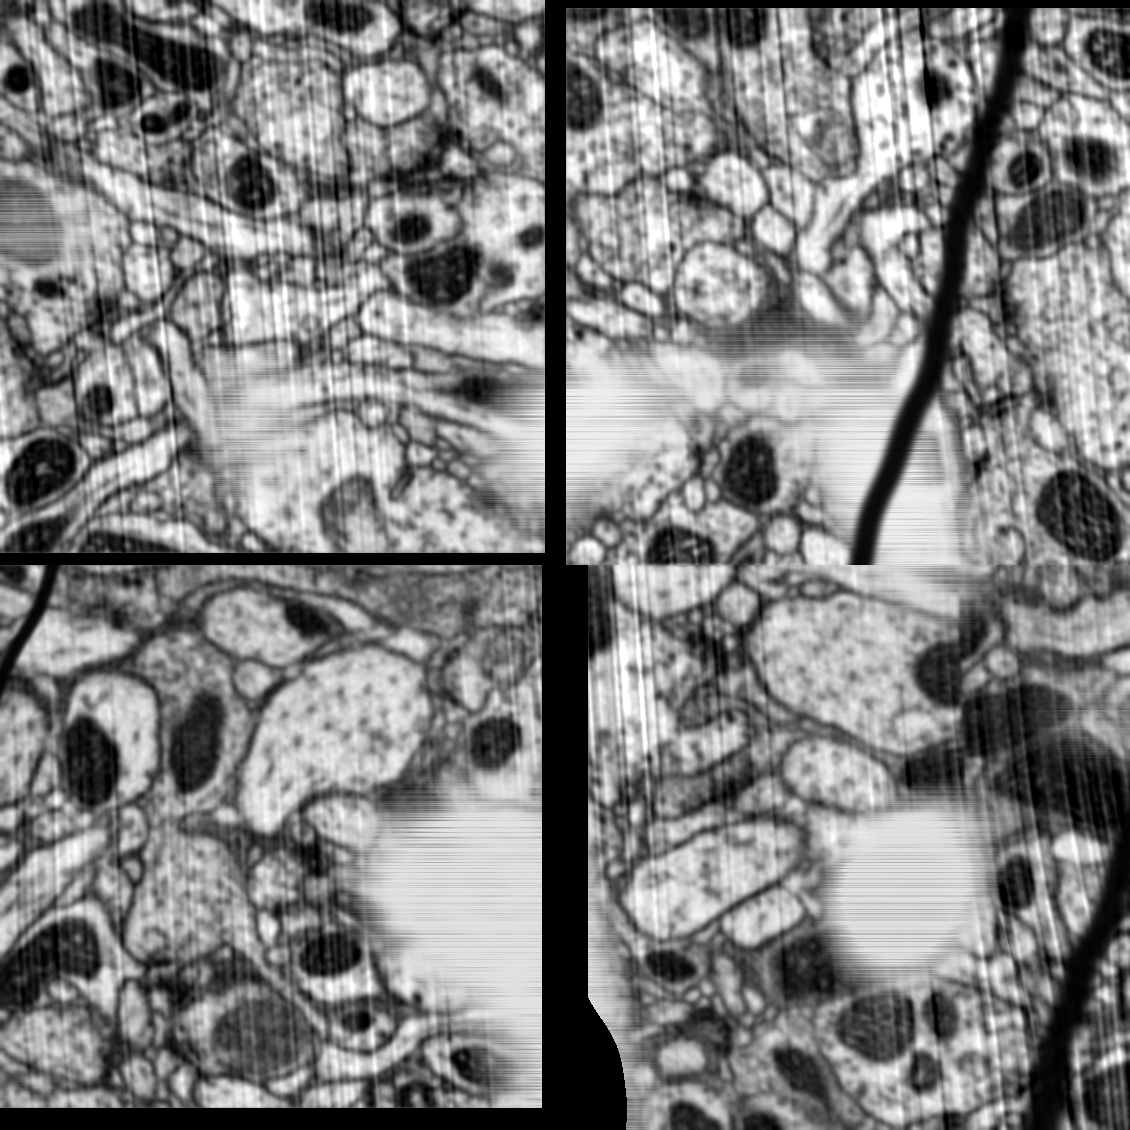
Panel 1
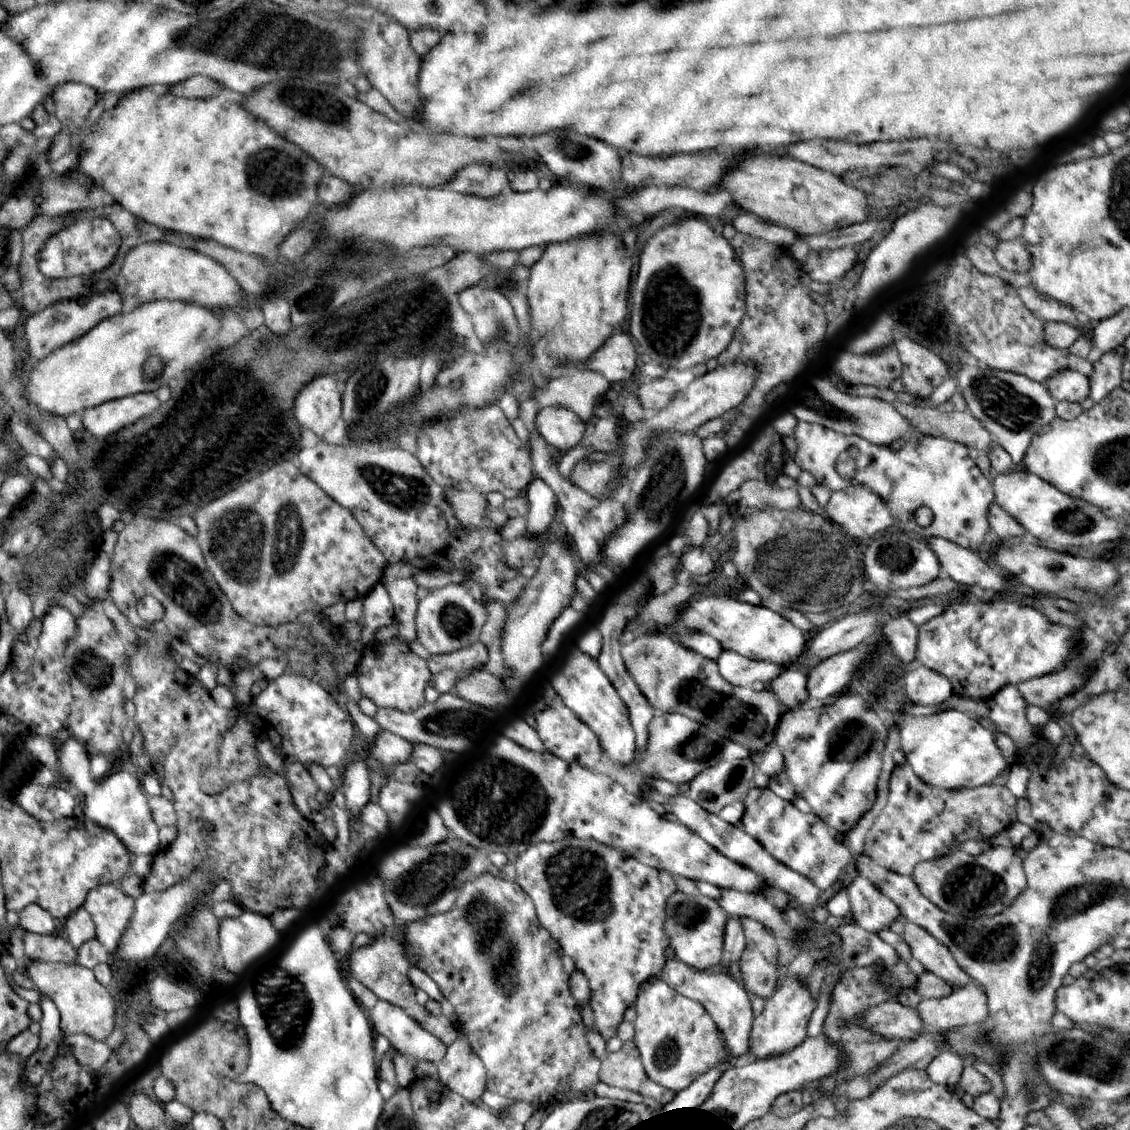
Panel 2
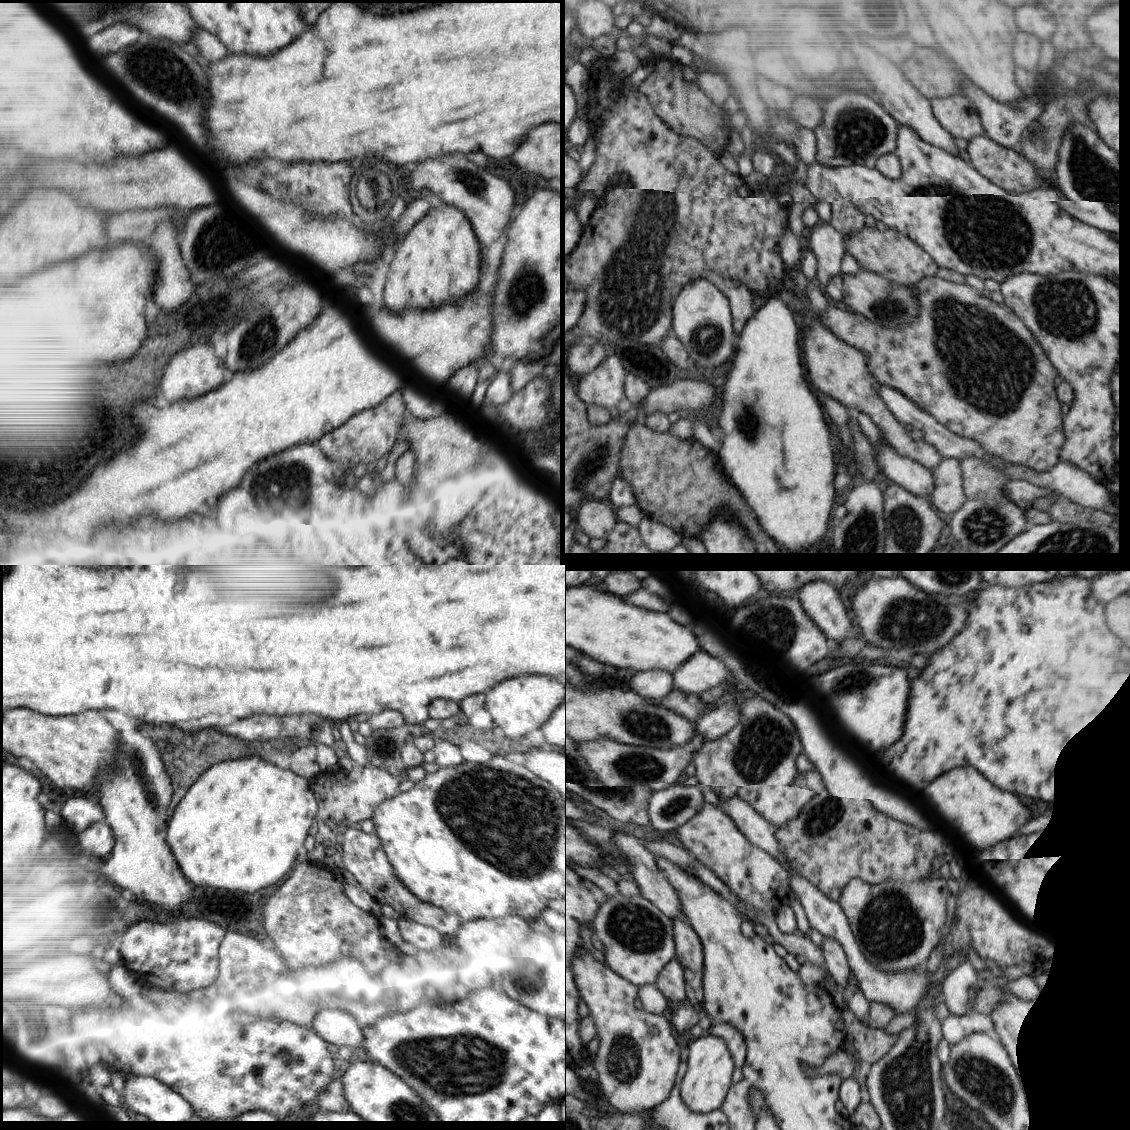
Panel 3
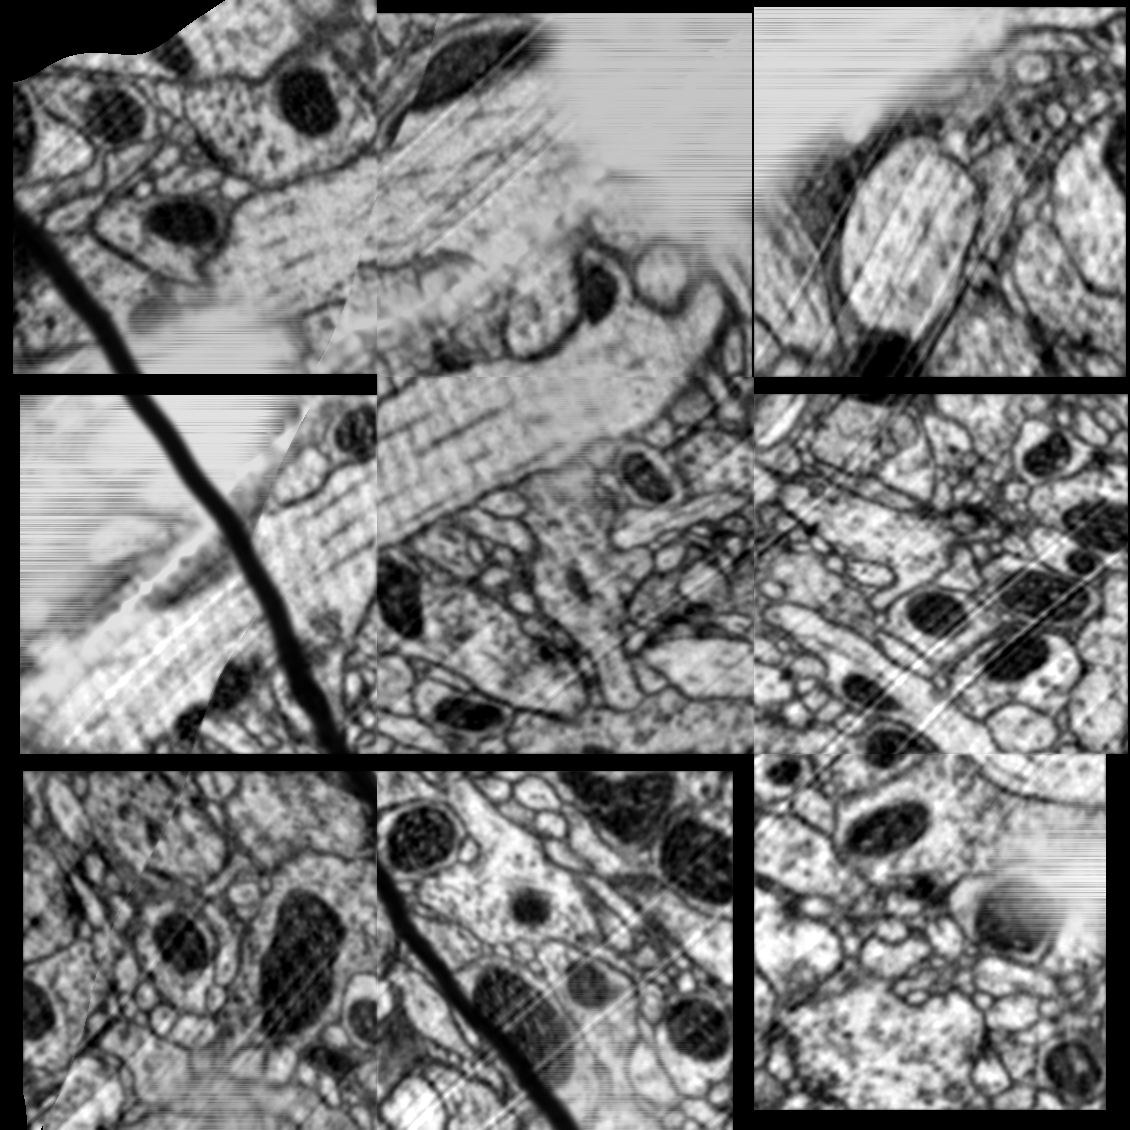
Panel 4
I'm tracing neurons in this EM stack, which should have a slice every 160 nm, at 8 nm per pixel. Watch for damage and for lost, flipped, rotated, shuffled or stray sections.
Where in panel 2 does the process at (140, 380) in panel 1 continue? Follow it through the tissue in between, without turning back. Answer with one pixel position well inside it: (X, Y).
(694, 1096)

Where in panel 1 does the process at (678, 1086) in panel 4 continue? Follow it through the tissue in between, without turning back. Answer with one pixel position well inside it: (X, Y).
(147, 270)

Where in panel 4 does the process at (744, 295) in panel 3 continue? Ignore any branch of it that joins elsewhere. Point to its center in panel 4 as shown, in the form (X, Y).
(378, 996)

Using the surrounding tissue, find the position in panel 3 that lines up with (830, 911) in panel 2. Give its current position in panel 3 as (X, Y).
(767, 939)

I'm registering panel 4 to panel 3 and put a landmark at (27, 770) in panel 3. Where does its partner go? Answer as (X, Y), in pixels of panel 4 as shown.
(672, 276)

